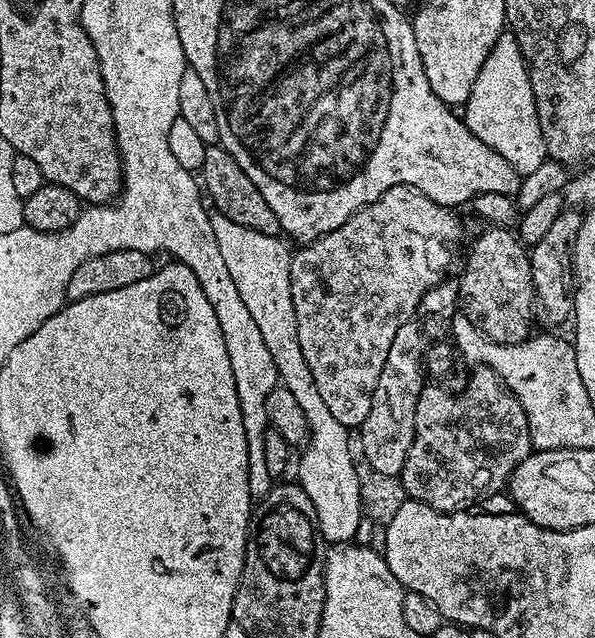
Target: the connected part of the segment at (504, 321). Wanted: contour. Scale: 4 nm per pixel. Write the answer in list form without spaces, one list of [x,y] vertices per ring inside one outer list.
[[[495,225],[471,247],[463,276],[457,279],[458,310],[493,343],[513,345],[525,341],[533,331],[535,290],[529,251],[514,230]]]

